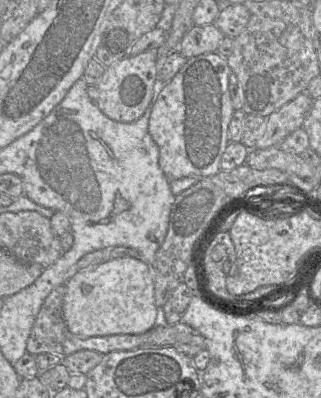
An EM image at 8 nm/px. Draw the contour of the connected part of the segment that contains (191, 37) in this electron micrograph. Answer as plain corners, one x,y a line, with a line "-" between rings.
212,24
194,25
181,40
180,53
186,58
217,51
224,34

